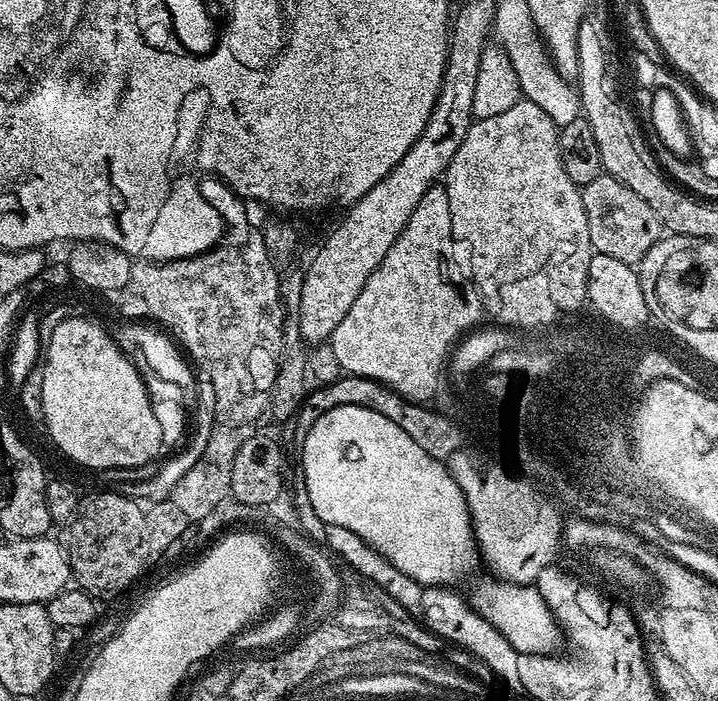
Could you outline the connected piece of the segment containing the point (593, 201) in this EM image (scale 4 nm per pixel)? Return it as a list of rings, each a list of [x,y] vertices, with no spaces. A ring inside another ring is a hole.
[[[601,174],[594,182],[583,185],[580,197],[586,210],[586,222],[590,226],[590,242],[594,253],[607,254],[609,258],[618,258],[618,262],[639,265],[640,259],[662,239],[660,219],[630,190],[630,186],[622,186],[618,178]]]

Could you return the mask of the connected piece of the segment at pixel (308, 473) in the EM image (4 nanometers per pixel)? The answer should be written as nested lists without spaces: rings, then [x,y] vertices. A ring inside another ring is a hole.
[[[358,405],[325,407],[304,436],[304,486],[314,513],[324,524],[346,526],[362,537],[371,551],[380,552],[402,574],[425,586],[456,586],[478,564],[478,541],[462,490],[451,471],[436,460],[402,426]]]

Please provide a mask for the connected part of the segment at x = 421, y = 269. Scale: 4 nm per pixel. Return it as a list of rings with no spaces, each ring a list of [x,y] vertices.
[[[434,186],[422,194],[422,202],[418,202],[414,214],[410,214],[402,234],[394,246],[390,246],[378,270],[370,274],[366,286],[362,286],[362,294],[354,298],[350,314],[346,314],[346,318],[342,318],[342,322],[338,322],[332,331],[330,346],[345,373],[385,384],[400,396],[427,396],[432,392],[443,349],[452,352],[457,341],[471,333],[482,317],[480,292],[466,275],[465,269],[463,272],[456,265],[452,244],[454,237],[448,195],[443,186]]]

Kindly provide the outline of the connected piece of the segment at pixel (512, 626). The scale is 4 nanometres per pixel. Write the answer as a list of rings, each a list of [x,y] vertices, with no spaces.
[[[501,578],[484,580],[470,595],[470,604],[482,618],[492,623],[520,654],[543,656],[557,651],[562,644],[562,628],[552,617],[546,601],[540,597],[536,586],[511,584]]]

